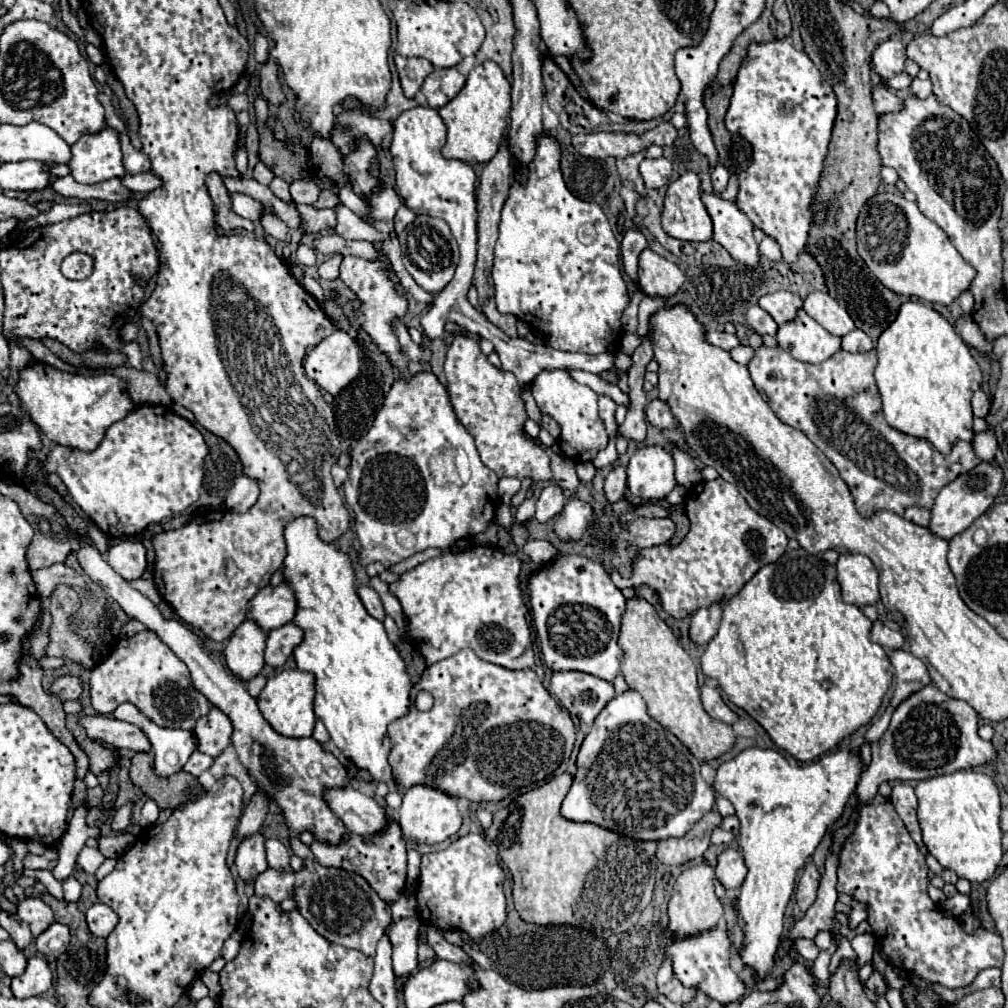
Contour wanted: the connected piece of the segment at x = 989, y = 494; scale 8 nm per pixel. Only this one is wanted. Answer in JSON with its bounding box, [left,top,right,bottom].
[927,462,1003,540]

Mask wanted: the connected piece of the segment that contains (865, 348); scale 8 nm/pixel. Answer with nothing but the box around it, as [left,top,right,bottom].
[841,330,875,352]

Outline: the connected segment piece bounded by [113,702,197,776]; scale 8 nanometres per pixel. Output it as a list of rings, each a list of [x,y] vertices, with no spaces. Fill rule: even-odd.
[[[129,702],[119,704],[117,710],[113,712],[113,716],[117,720],[139,726],[147,734],[147,738],[153,746],[151,752],[155,756],[155,772],[161,776],[171,776],[171,774],[179,772],[185,766],[185,762],[189,760],[189,756],[197,750],[197,740],[191,730],[161,728],[161,726],[149,722],[149,718],[145,718],[145,714],[141,714],[141,710],[137,710]]]

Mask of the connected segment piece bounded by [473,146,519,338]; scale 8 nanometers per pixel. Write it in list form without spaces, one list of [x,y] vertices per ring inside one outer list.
[[[501,146],[499,152],[495,154],[495,158],[483,168],[483,174],[481,174],[481,186],[477,190],[477,212],[479,212],[479,218],[477,218],[477,234],[479,234],[479,252],[477,252],[477,266],[475,266],[475,276],[473,276],[473,286],[477,288],[479,292],[479,304],[481,304],[481,310],[483,314],[487,316],[487,320],[491,324],[495,324],[497,328],[501,328],[507,336],[511,338],[519,338],[517,334],[517,318],[513,314],[501,314],[497,312],[495,308],[495,290],[493,290],[493,278],[491,278],[491,270],[493,270],[493,250],[495,250],[495,242],[497,242],[497,236],[499,236],[499,218],[501,218],[501,210],[503,210],[503,204],[509,196],[509,188],[511,188],[511,174],[513,174],[513,168],[511,168],[511,154],[507,150],[507,146]]]

